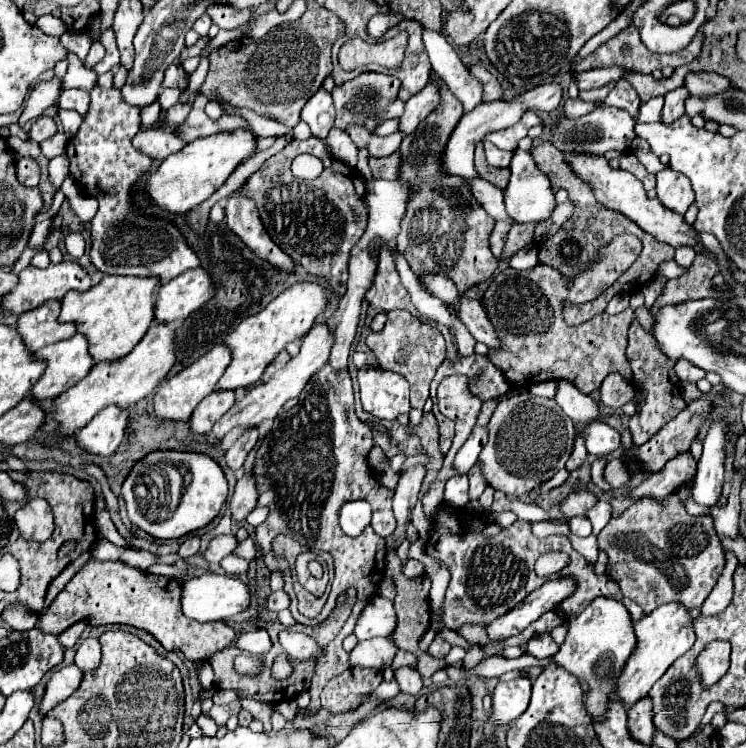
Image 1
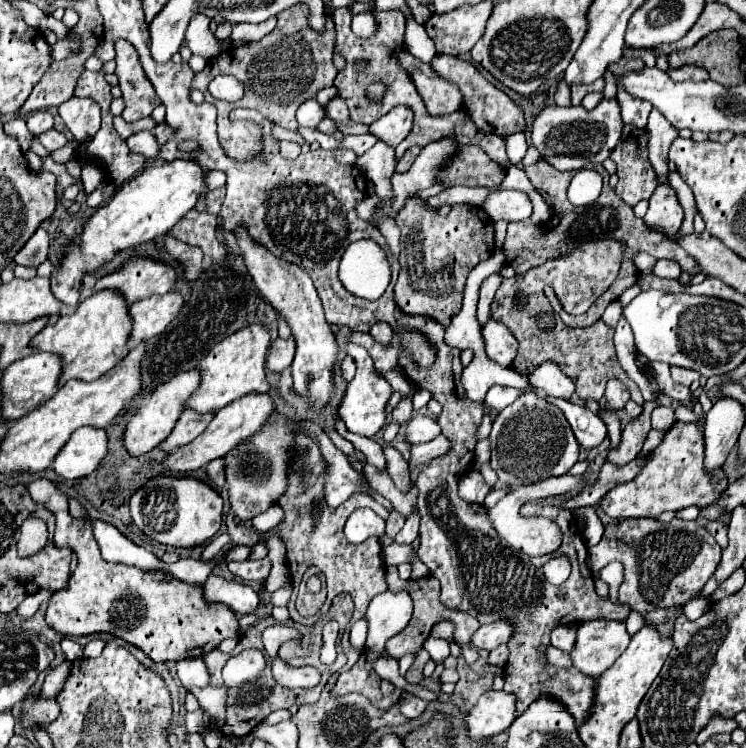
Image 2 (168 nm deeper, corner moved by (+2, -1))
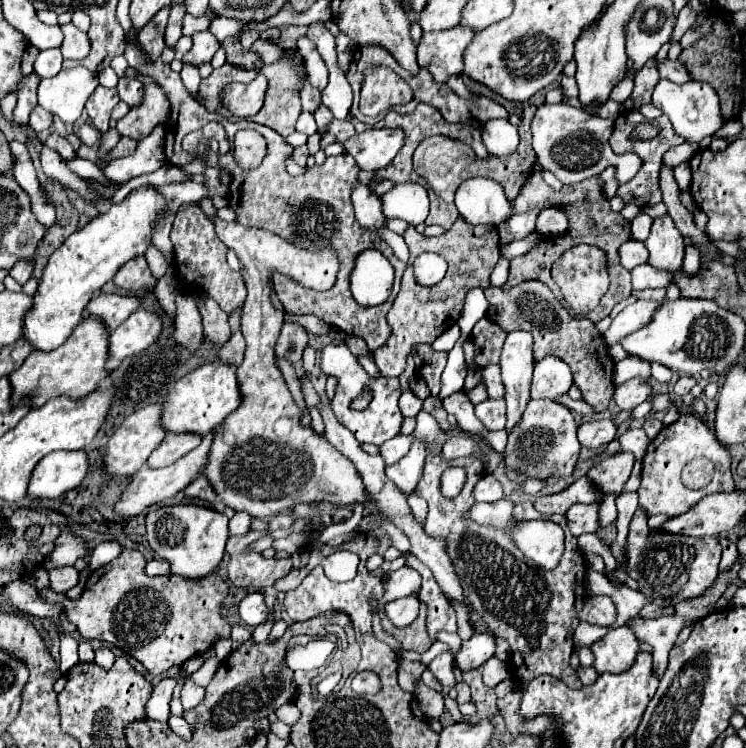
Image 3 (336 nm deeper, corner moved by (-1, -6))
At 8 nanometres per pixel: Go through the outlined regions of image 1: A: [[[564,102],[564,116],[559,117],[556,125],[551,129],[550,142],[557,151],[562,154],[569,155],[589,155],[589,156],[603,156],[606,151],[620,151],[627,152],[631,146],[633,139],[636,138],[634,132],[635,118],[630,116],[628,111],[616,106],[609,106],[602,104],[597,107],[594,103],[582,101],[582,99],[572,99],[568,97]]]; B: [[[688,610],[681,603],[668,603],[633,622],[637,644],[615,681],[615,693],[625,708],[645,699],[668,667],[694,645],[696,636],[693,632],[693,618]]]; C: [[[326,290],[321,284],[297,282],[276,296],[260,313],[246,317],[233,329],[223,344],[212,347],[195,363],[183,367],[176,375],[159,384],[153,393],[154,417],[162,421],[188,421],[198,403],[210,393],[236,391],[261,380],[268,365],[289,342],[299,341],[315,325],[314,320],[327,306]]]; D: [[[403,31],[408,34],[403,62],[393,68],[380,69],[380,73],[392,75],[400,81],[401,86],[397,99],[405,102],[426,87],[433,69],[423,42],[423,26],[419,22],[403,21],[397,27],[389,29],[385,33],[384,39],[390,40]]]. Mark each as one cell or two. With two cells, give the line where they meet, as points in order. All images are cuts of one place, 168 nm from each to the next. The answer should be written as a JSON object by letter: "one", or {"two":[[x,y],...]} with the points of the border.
{"A":{"two":[[596,107],[586,114],[575,118],[564,116]]},"B":"one","C":{"two":[[223,343],[230,353],[231,359],[216,381],[214,385],[215,390]]},"D":"one"}

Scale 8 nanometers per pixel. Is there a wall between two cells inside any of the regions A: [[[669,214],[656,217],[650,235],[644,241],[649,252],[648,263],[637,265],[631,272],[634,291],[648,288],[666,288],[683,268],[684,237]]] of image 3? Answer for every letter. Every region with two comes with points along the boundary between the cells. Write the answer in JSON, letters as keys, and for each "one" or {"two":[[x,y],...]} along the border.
{"A":{"two":[[647,263],[655,268],[664,270],[673,277]]}}

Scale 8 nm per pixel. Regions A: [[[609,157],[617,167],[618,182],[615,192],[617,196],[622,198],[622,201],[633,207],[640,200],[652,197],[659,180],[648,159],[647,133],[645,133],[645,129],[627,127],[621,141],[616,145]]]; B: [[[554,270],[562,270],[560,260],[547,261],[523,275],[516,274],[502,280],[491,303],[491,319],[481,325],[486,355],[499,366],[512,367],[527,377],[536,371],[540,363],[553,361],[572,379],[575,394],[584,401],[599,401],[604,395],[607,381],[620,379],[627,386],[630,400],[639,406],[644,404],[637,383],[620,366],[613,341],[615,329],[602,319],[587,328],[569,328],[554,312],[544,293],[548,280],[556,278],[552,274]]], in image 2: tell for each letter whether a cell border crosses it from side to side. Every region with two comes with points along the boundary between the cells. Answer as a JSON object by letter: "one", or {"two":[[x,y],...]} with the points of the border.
{"A":"one","B":{"two":[[491,319],[500,321],[517,341],[517,348],[510,364],[511,366]]}}

